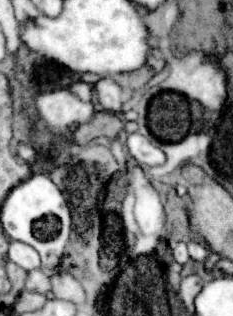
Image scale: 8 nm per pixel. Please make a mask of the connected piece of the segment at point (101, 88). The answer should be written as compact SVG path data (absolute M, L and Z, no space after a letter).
M103 78L95 84L97 88L97 96L99 102L105 110L109 112L121 112L121 88L111 80L111 78Z

